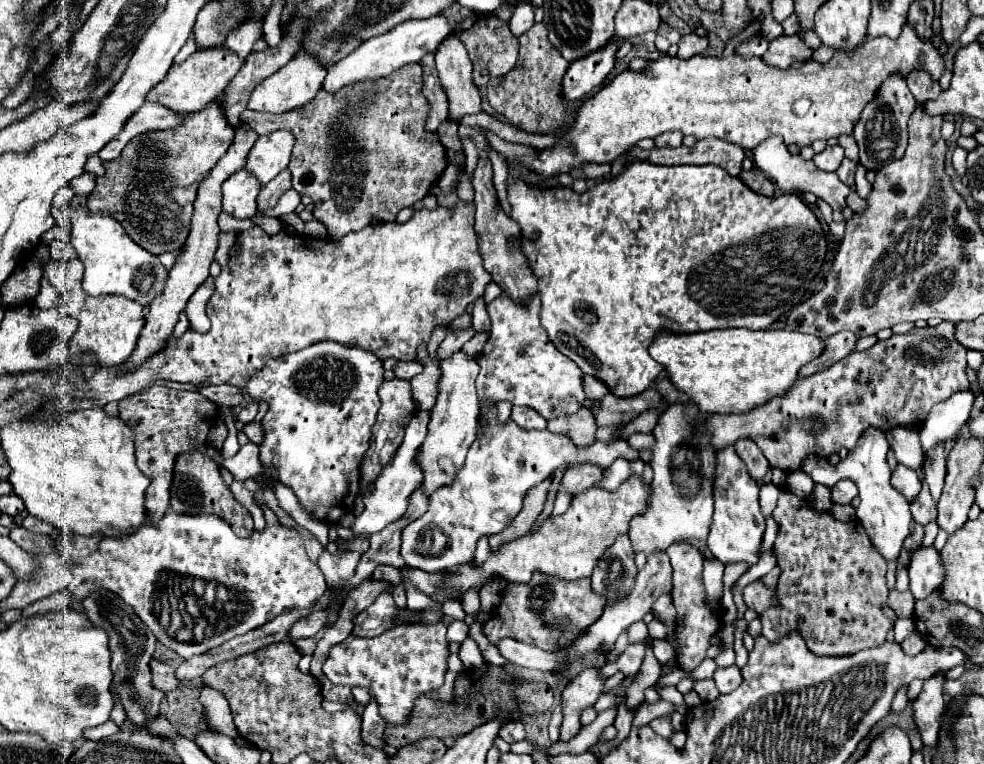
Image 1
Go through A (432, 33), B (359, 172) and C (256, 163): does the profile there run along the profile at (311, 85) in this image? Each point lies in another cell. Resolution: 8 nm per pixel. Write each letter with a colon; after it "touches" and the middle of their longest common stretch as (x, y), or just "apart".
A: touches (324, 78)
B: touches (286, 112)
C: apart

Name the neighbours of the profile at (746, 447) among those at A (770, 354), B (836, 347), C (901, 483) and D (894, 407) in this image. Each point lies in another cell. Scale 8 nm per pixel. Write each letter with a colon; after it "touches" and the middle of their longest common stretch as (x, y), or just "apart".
A: apart
B: apart
C: apart
D: touches (758, 449)

